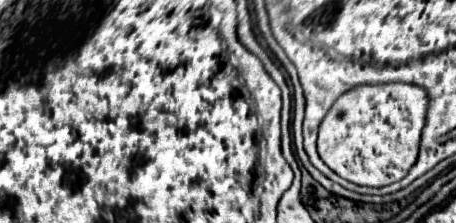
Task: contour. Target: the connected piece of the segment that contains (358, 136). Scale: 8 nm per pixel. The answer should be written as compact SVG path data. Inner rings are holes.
M362 84L362 88L352 88L344 92L336 102L334 108L324 116L318 134L318 154L326 166L330 166L338 176L360 184L382 188L394 184L410 172L414 160L418 160L418 144L422 138L422 128L426 126L426 92L422 88L414 88L414 84Z

